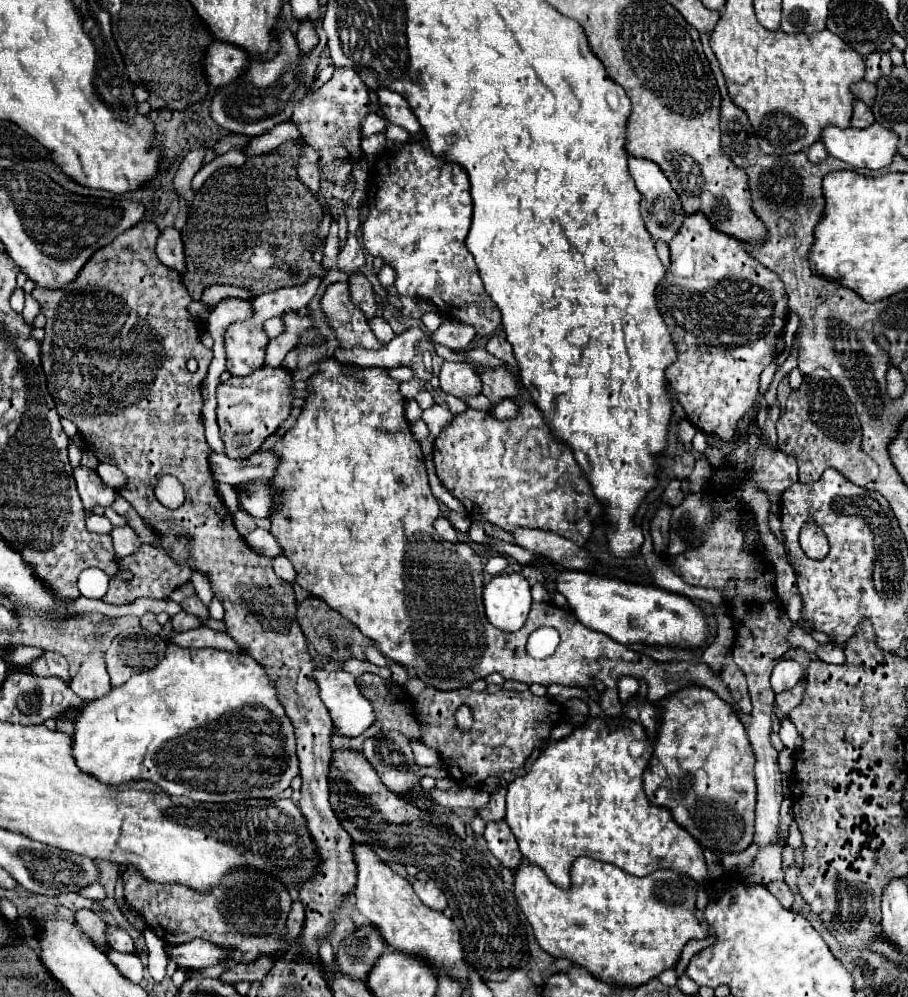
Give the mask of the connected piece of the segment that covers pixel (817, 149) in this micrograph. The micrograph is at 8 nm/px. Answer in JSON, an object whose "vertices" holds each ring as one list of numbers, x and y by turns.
{"vertices":[[814,142,814,144,808,148,806,156,808,156,808,160,810,160,810,162,818,164,818,162,822,162,828,154,826,154,826,148,822,146,822,142]]}

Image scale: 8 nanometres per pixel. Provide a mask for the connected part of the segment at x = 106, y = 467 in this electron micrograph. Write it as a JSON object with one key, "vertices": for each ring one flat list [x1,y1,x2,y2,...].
{"vertices":[[100,462,98,466,96,466,96,472,98,472,98,476,106,482,106,484,110,484,112,488,122,488,124,486,124,482,126,482,126,478,124,478,124,474,116,468,116,466,112,466,112,464,106,464,106,462]]}

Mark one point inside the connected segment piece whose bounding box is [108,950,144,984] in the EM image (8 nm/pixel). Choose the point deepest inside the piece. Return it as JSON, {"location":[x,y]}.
{"location":[129,964]}

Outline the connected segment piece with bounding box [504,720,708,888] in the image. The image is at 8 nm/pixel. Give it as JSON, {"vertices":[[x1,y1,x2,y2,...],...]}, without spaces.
{"vertices":[[590,720,584,728,574,730,568,738,548,744,532,770,524,778,516,778,508,784,506,796,506,824,518,840,518,848,522,856,544,870,552,884,560,888,570,888,570,868,572,862,580,856,590,856,600,862,610,862,632,876,648,876,654,870,672,870,680,876,690,876,698,884,706,884,706,862,704,854,694,838,682,830,676,822,672,822,670,812,666,808,650,806,644,790,642,790,642,772,650,760,650,756,632,758,628,754,628,744,632,740,640,740,640,728,634,722,608,722]]}

